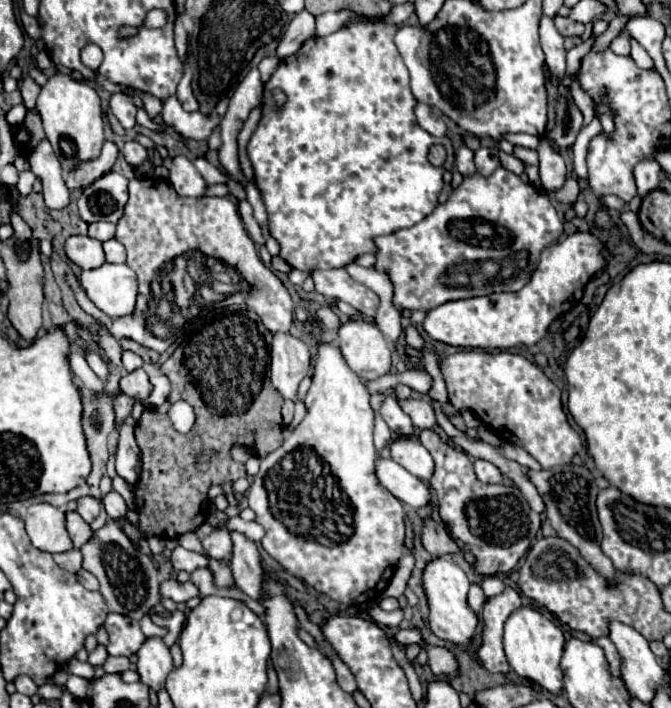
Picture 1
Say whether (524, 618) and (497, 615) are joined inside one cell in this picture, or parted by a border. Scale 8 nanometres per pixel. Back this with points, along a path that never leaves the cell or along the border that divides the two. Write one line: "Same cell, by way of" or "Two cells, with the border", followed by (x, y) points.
Two cells, with the border (512, 671), (503, 645), (504, 626), (505, 621), (524, 604)

